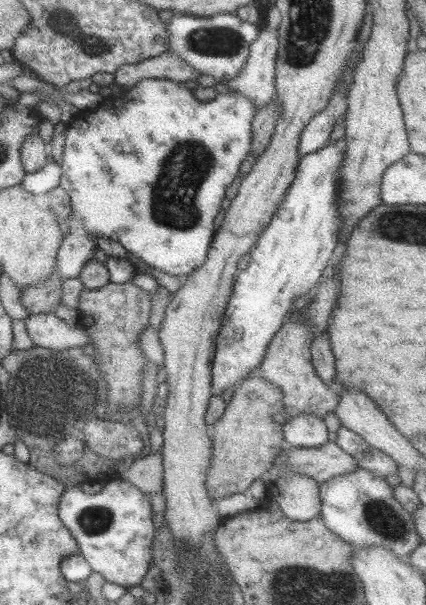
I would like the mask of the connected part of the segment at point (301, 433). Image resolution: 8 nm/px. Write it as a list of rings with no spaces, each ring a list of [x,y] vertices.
[[[299,414],[287,419],[283,426],[287,446],[319,447],[328,442],[327,426],[323,419],[311,414]]]

